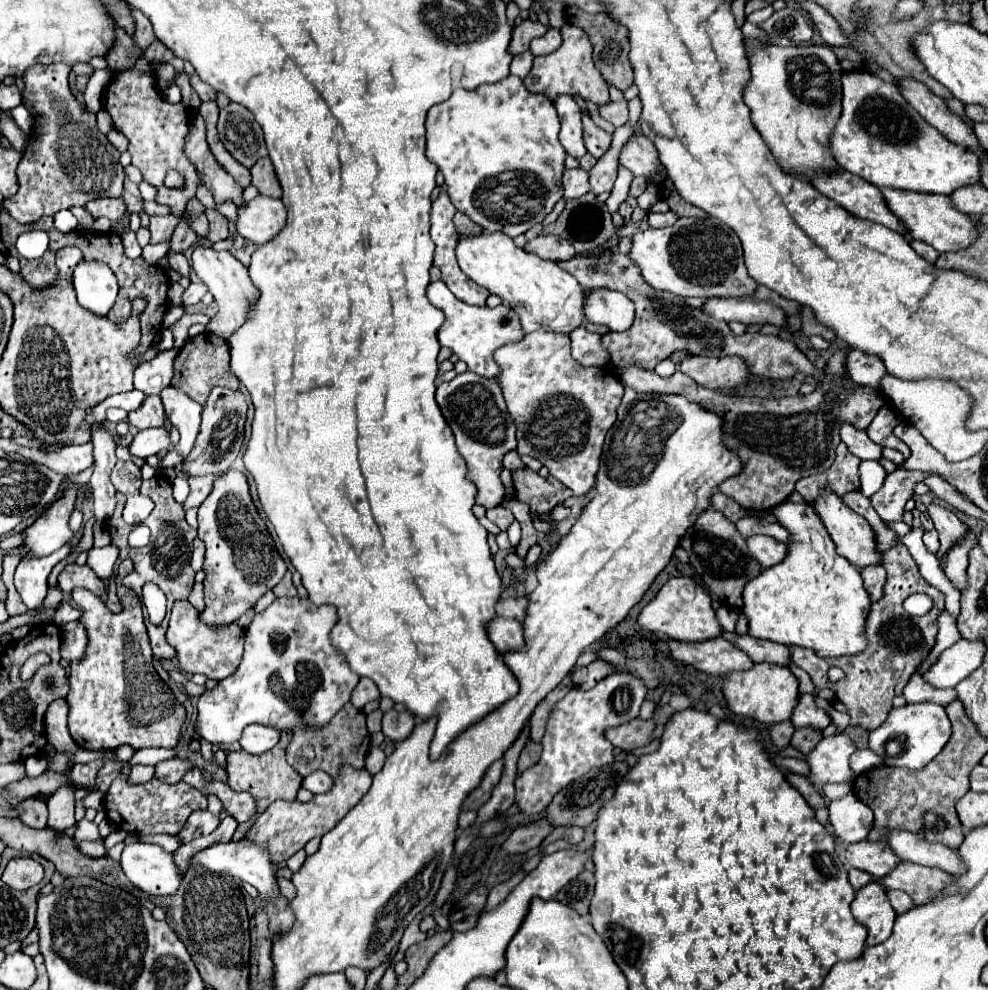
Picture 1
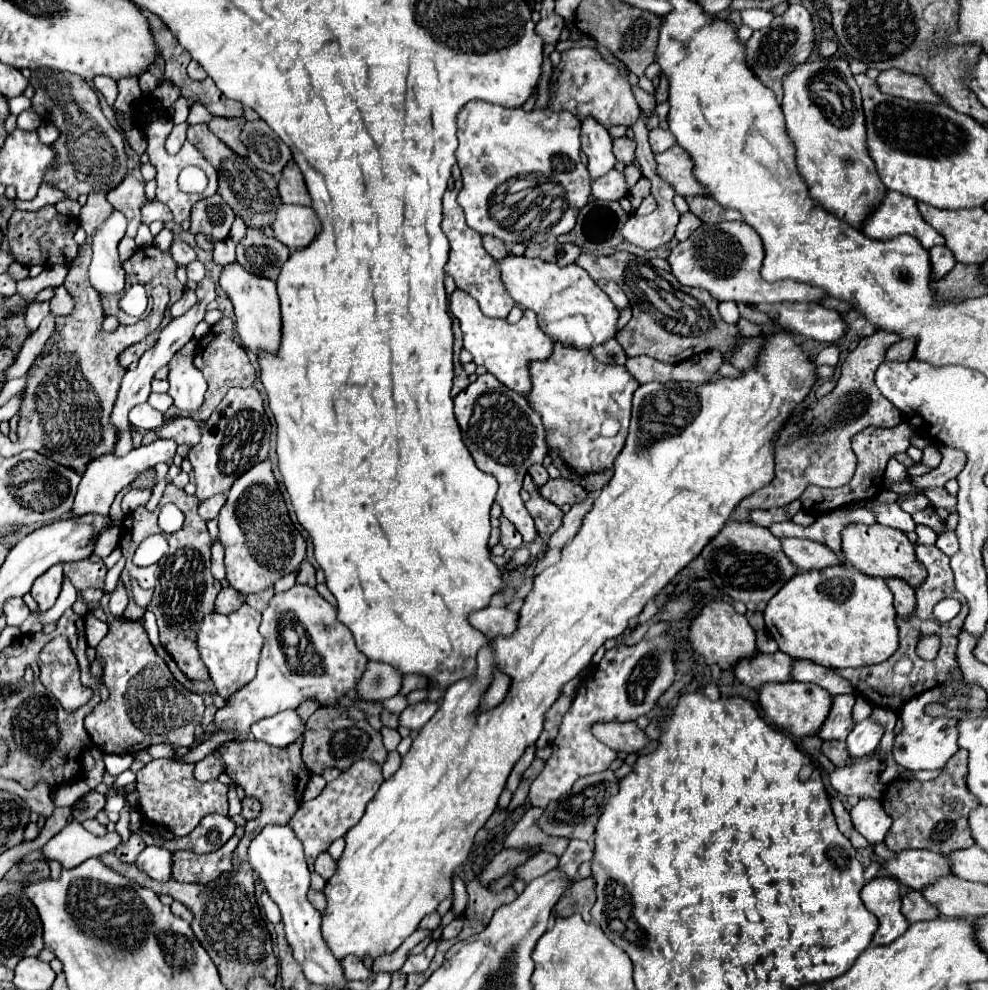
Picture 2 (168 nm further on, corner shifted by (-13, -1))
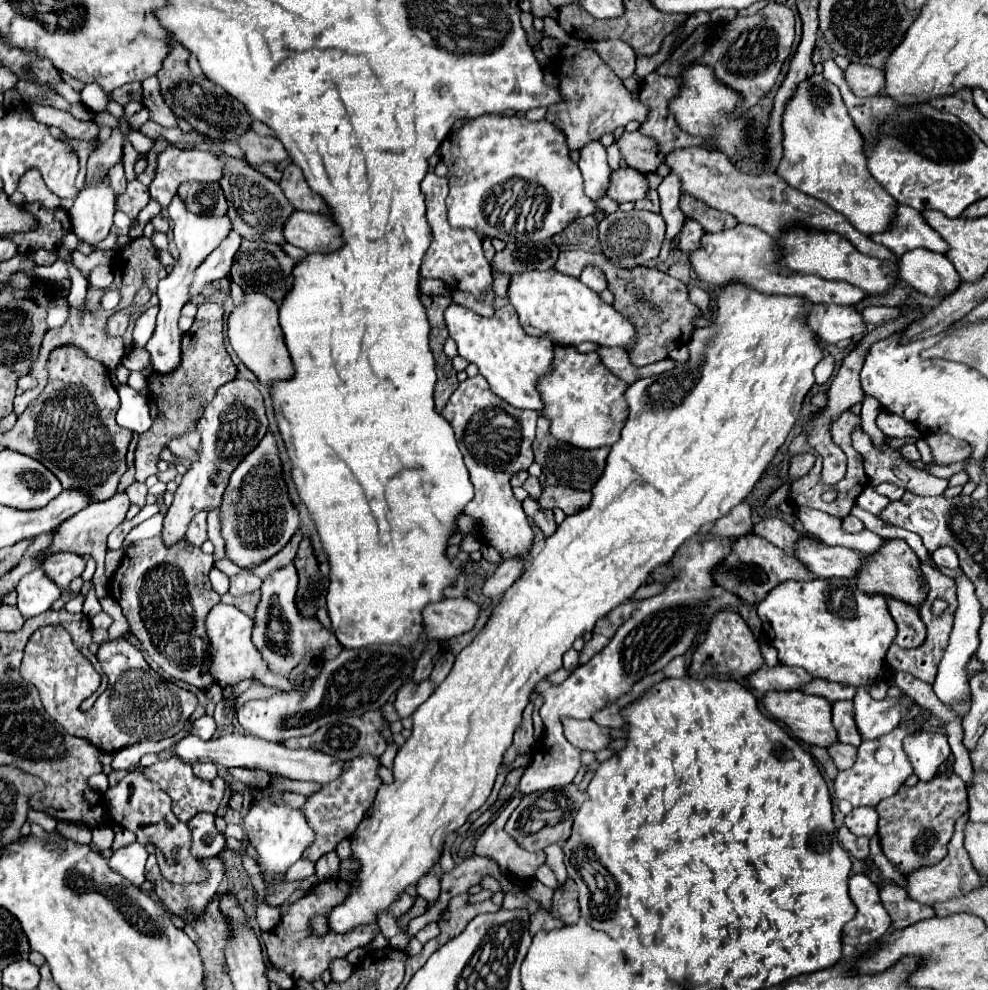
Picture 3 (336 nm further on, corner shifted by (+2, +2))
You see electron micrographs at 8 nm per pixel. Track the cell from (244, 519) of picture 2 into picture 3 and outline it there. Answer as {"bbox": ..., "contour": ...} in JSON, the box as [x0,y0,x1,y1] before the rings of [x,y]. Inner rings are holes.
{"bbox":[220,433,298,569],"contour":[[[266,433],[260,445],[234,469],[222,497],[220,523],[222,539],[226,541],[226,557],[242,569],[274,557],[296,533],[298,513],[292,507],[282,483],[278,447],[272,433]]]}

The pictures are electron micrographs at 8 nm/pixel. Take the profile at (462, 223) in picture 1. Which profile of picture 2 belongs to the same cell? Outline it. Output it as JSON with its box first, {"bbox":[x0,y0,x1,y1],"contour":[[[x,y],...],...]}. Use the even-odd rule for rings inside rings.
{"bbox":[483,236,509,262],"contour":[[[483,236],[483,246],[485,246],[485,250],[487,250],[497,262],[503,260],[503,258],[509,254],[505,242],[499,240],[499,238],[493,238],[493,236]]]}

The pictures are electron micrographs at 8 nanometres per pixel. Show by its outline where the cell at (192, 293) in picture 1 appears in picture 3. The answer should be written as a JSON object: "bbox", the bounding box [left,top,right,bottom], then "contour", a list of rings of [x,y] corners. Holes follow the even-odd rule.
{"bbox":[134,307,158,347],"contour":[[[150,307],[146,309],[138,319],[136,319],[136,327],[134,327],[134,347],[142,347],[148,343],[148,339],[154,333],[154,325],[156,325],[156,315],[158,315],[158,307]]]}

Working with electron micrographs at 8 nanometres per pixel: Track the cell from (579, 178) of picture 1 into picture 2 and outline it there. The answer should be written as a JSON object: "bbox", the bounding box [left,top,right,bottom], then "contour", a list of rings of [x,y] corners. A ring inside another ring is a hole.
{"bbox":[591,170,629,200],"contour":[[[611,170],[603,178],[595,180],[591,184],[591,194],[597,200],[621,200],[621,198],[625,198],[629,194],[629,188],[627,188],[623,172]]]}

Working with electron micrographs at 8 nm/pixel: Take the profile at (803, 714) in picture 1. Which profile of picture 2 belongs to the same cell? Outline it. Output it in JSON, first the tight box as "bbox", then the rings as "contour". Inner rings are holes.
{"bbox":[819,694,855,740],"contour":[[[845,694],[845,696],[835,696],[833,708],[819,732],[819,738],[823,740],[845,740],[853,728],[853,704],[855,696]]]}

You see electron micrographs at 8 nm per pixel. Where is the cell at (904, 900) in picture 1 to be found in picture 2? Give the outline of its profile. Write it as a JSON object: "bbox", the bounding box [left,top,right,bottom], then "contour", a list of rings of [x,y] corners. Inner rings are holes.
{"bbox":[901,890,939,922],"contour":[[[911,890],[907,896],[903,896],[901,912],[909,922],[919,922],[919,920],[935,920],[939,916],[939,910],[931,906],[921,892]]]}

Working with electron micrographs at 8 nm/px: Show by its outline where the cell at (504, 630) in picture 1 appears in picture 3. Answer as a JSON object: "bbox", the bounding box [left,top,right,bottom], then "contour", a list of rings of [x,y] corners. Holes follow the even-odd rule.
{"bbox":[420,597,480,641],"contour":[[[446,597],[442,599],[440,603],[432,603],[424,609],[424,635],[420,641],[424,639],[436,639],[436,641],[446,641],[450,637],[456,637],[456,635],[462,635],[466,631],[470,631],[480,615],[480,605],[466,599],[466,597]]]}

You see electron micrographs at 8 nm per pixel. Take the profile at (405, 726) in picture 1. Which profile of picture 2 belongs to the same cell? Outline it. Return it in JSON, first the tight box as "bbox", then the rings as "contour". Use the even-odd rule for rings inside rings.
{"bbox":[399,700,439,730],"contour":[[[423,700],[423,702],[417,702],[417,704],[409,704],[401,712],[399,724],[409,728],[409,730],[421,730],[431,720],[431,716],[437,712],[437,708],[439,708],[437,702],[429,702],[429,700]]]}

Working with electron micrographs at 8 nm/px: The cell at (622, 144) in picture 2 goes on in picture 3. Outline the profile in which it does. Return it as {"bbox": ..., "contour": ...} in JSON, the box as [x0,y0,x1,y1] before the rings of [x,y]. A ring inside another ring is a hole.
{"bbox":[614,131,664,173],"contour":[[[624,131],[620,139],[614,141],[616,147],[620,149],[622,159],[628,163],[628,167],[640,171],[640,173],[652,173],[656,167],[662,163],[664,153],[658,151],[656,143],[644,135],[628,133]]]}

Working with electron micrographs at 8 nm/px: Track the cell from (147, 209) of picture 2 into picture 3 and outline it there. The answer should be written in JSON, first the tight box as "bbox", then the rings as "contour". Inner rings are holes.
{"bbox":[116,179,150,219],"contour":[[[132,179],[128,181],[126,191],[120,197],[116,197],[116,207],[124,211],[130,219],[136,219],[138,213],[148,205],[148,201],[150,201],[148,187],[144,187],[138,179]]]}

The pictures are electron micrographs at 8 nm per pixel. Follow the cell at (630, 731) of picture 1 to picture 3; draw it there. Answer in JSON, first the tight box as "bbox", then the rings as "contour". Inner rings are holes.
{"bbox":[564,719,612,751],"contour":[[[592,719],[564,721],[564,735],[572,745],[576,745],[582,751],[600,751],[600,749],[606,749],[608,743],[612,741],[610,729],[594,723]]]}

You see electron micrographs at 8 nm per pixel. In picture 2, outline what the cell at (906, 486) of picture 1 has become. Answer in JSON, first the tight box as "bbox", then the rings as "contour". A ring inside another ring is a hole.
{"bbox":[911,444,967,490],"contour":[[[939,444],[939,450],[941,450],[941,454],[943,454],[941,464],[939,464],[935,470],[931,470],[929,474],[925,474],[925,476],[911,478],[913,486],[919,486],[919,488],[923,488],[923,490],[945,486],[947,480],[957,478],[957,474],[965,468],[965,464],[967,464],[965,452],[959,452],[957,448],[947,448],[947,446],[943,446],[943,444]]]}

